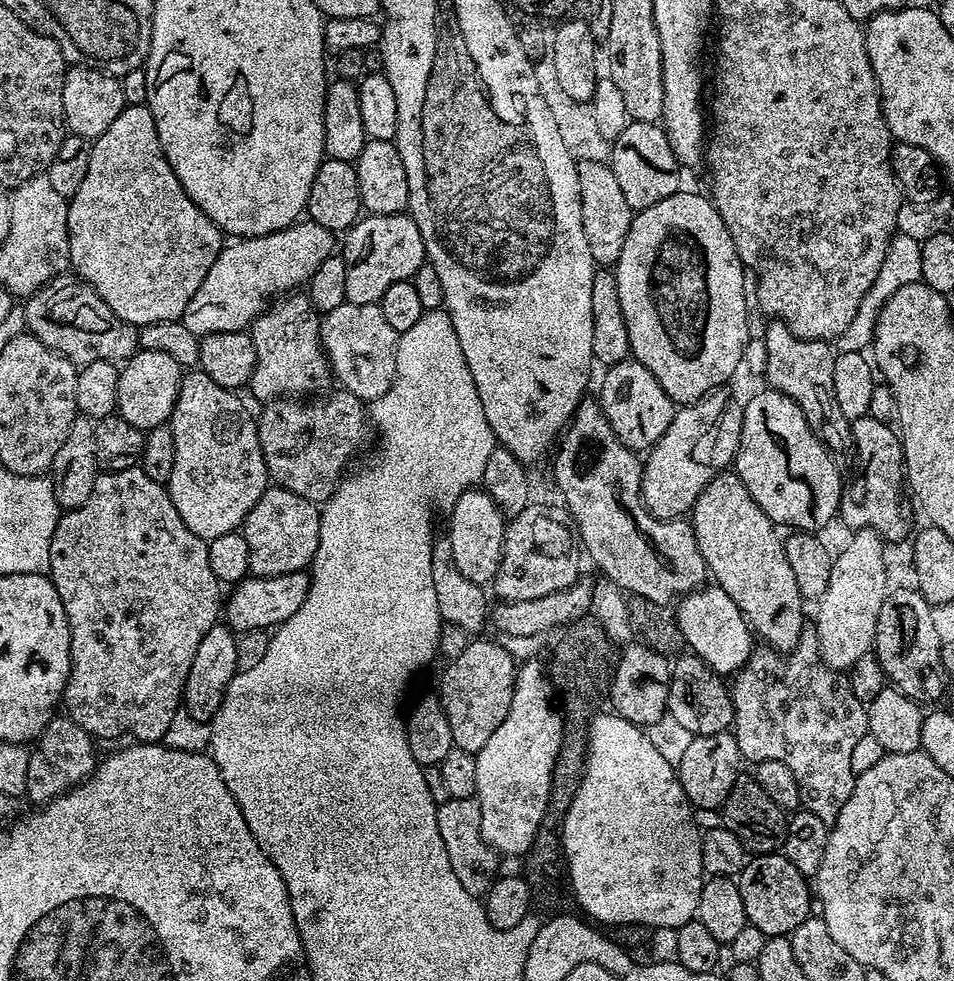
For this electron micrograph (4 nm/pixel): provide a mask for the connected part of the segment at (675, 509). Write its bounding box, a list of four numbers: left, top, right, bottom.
[642,386,744,520]

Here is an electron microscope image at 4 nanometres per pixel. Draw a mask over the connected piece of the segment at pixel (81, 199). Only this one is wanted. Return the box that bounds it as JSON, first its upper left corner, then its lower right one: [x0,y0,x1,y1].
[68,104,226,326]

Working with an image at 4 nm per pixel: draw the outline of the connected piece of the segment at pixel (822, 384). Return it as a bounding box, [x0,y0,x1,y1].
[764,322,856,466]

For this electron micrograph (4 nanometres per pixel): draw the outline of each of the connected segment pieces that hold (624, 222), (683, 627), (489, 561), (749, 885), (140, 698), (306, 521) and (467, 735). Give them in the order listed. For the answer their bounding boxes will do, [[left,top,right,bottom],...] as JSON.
[[577,159,634,266],[675,586,754,674],[446,488,505,585],[738,854,814,937],[50,466,222,742],[242,486,320,576],[438,640,517,753]]

